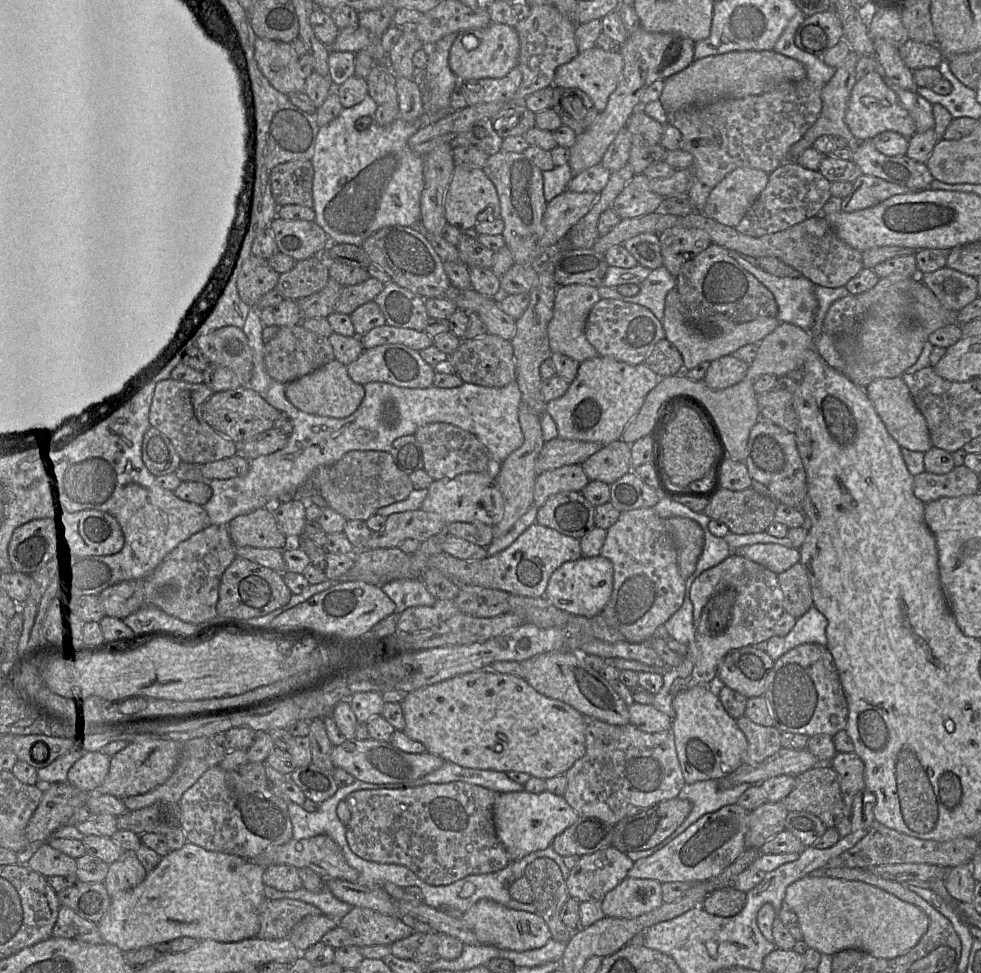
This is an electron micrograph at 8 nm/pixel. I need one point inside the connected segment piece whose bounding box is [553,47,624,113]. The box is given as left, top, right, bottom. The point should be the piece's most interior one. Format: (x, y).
(597, 72)

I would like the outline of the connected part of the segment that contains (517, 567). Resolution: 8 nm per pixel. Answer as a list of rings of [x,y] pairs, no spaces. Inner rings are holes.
[[[536,522],[529,526],[508,548],[499,553],[481,559],[463,560],[442,551],[428,559],[427,568],[439,570],[459,585],[477,585],[514,595],[544,597],[552,573],[564,562],[574,561],[581,557],[579,539]]]

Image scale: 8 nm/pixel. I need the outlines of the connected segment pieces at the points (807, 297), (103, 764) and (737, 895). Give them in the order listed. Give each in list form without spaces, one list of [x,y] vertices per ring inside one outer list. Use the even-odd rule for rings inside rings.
[[[729,251],[729,253],[772,292],[778,305],[776,318],[780,323],[791,323],[805,331],[811,331],[818,308],[815,284],[812,281],[803,275],[796,278],[775,276],[752,265],[737,251]]]
[[[103,750],[82,752],[82,757],[69,769],[67,782],[82,791],[93,791],[105,780],[111,757]]]
[[[727,886],[709,894],[703,902],[703,909],[712,915],[732,917],[743,909],[746,899],[745,892]]]

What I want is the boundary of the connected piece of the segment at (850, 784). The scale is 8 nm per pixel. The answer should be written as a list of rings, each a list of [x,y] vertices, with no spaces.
[[[837,752],[830,765],[840,775],[845,815],[851,818],[854,798],[865,788],[864,763],[855,752]]]

